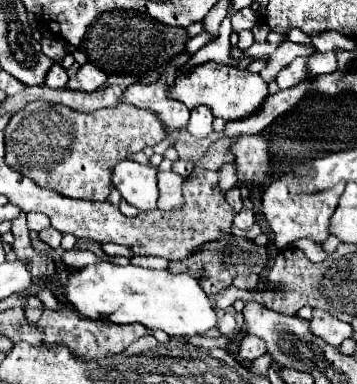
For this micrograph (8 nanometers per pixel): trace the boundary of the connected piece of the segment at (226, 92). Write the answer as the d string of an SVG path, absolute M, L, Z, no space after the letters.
M203 63L195 67L191 73L181 75L175 79L175 87L169 89L169 95L177 97L181 103L185 103L189 109L205 105L213 111L215 117L221 117L225 121L237 121L237 119L247 119L255 115L265 99L269 97L267 83L261 79L259 73L251 71L241 71L229 65L219 65L219 63Z

